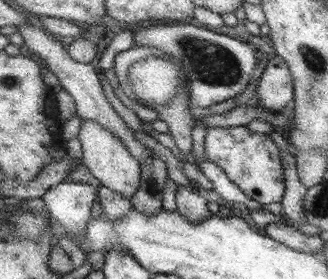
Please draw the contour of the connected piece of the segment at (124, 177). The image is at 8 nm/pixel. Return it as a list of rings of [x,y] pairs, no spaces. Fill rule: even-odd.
[[[82,120],[77,137],[84,149],[82,162],[94,178],[100,181],[102,187],[112,189],[120,197],[131,199],[140,188],[142,168],[137,158],[130,154],[125,142],[96,120]]]

